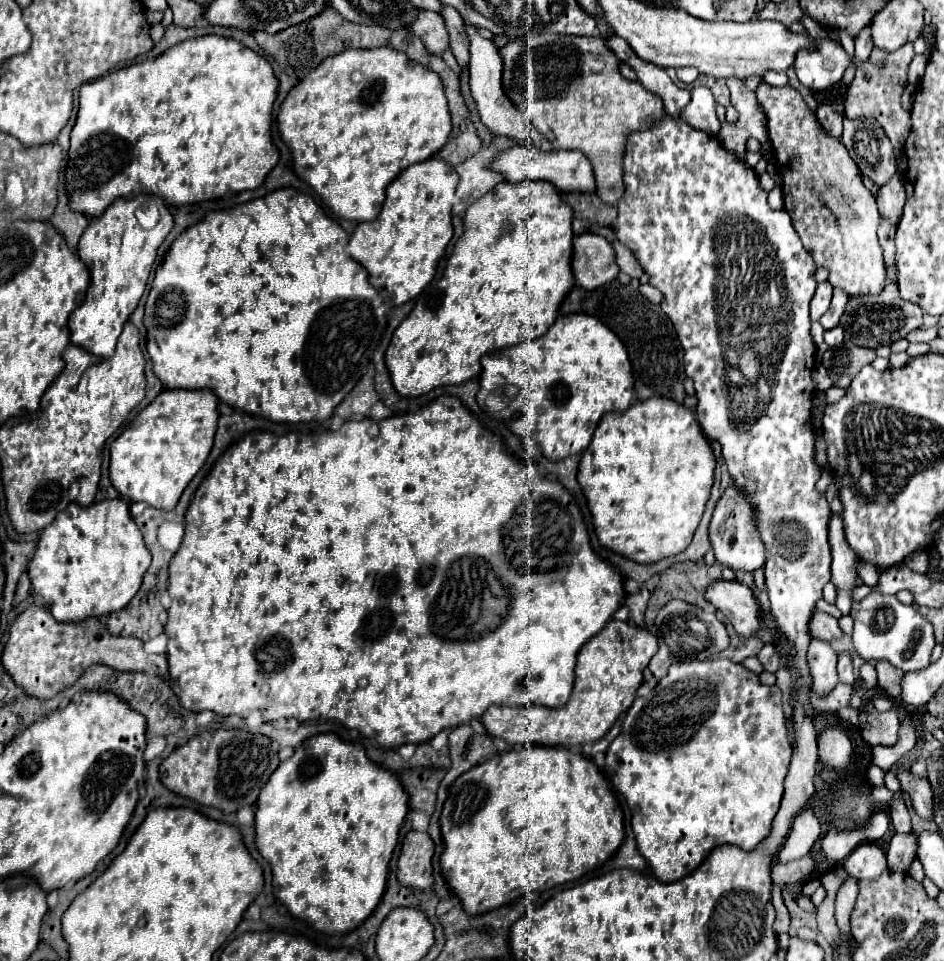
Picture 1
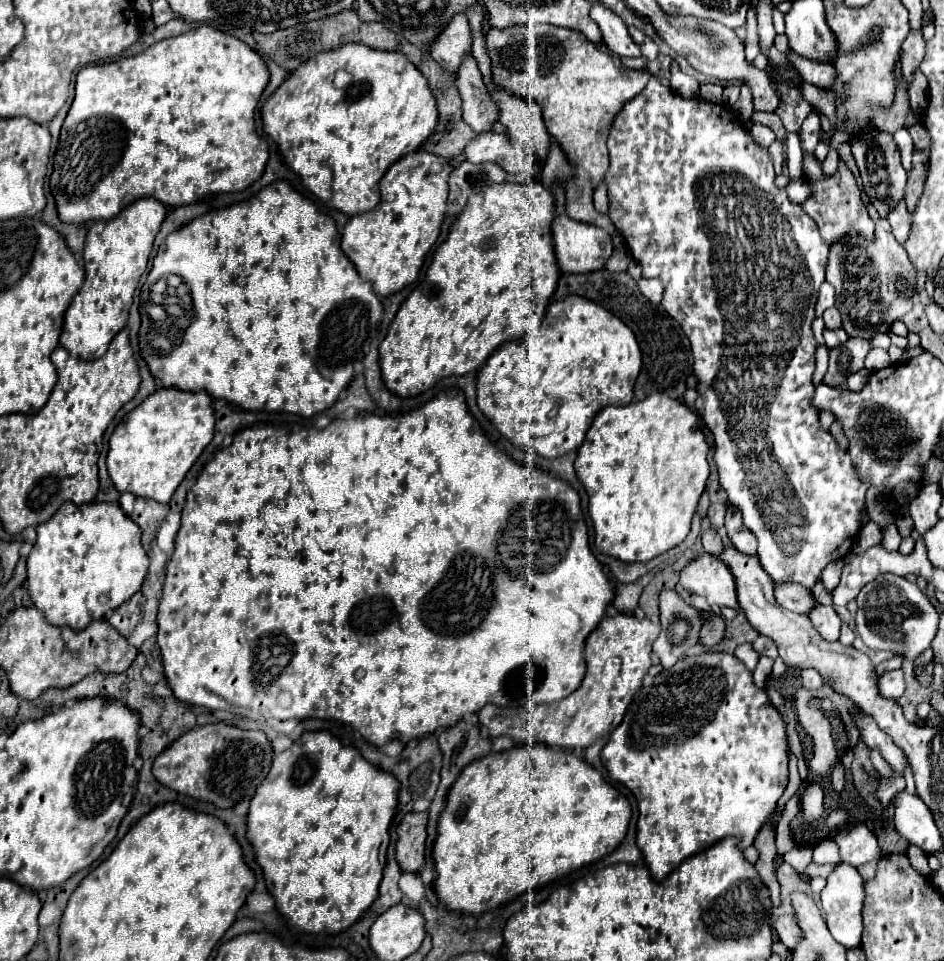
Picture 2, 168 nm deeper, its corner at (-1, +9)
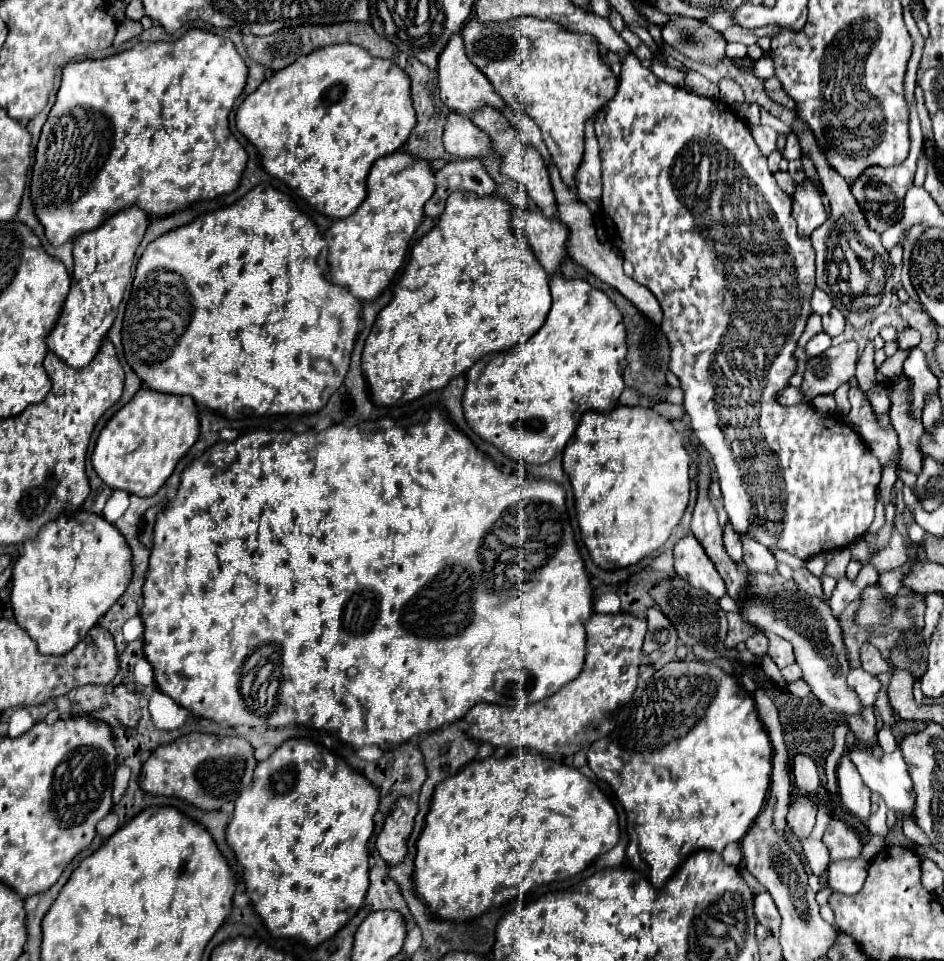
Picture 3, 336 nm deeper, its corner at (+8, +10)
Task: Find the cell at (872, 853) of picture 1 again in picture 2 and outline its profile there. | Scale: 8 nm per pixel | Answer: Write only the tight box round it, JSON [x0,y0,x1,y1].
[832,823,882,866]

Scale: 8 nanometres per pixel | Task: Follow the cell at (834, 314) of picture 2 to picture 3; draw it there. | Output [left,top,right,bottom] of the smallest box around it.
[823,309,845,337]

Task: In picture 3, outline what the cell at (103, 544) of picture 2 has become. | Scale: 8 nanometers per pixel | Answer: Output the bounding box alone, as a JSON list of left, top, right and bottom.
[11,511,131,655]

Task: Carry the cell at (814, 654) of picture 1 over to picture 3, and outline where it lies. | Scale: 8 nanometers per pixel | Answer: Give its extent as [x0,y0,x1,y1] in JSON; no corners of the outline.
[793,567,823,597]

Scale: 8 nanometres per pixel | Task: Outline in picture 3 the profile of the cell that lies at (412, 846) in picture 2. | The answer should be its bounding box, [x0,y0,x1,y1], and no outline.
[375,797,417,865]

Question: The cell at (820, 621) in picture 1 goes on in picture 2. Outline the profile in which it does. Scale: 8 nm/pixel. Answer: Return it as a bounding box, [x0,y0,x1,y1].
[776,584,818,614]

